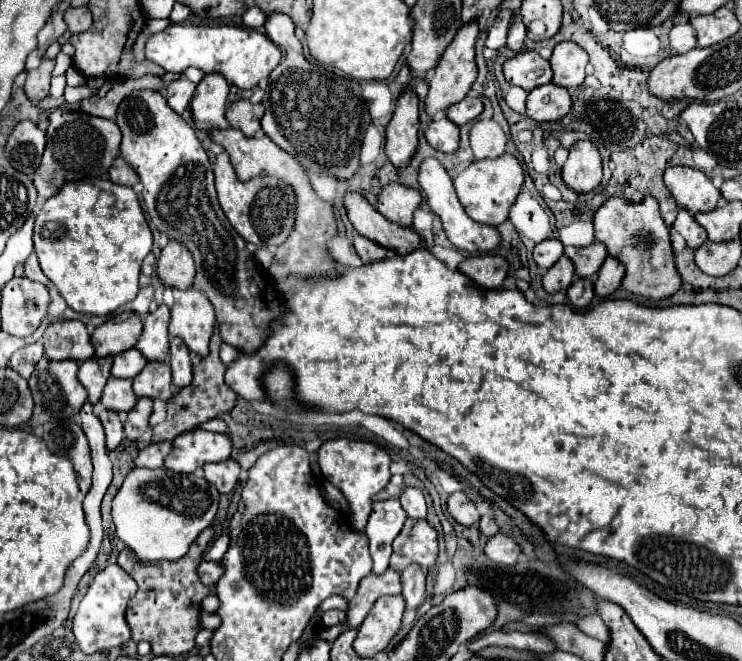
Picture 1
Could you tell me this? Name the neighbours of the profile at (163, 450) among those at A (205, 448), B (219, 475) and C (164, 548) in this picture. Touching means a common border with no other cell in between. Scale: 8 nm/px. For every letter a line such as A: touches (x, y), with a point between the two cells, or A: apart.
A: touches (170, 452)
B: apart
C: touches (149, 467)

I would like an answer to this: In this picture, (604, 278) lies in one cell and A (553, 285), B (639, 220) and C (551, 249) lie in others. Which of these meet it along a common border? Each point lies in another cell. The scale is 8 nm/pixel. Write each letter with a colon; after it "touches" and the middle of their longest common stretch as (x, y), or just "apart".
A: apart
B: touches (621, 263)
C: apart

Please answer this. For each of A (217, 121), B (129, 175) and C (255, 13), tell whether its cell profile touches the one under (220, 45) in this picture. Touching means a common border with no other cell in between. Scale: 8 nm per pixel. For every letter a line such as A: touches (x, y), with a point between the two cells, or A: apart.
A: touches (220, 74)
B: apart
C: touches (248, 27)

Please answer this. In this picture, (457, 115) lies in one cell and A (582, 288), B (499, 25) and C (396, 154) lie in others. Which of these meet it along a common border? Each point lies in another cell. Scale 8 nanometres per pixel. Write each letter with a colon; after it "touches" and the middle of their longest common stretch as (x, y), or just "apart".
A: apart
B: apart
C: apart

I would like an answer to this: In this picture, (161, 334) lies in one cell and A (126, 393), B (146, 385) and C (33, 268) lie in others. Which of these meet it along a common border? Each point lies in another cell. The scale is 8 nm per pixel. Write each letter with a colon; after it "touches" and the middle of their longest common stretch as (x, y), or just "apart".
A: apart
B: touches (157, 361)
C: apart

